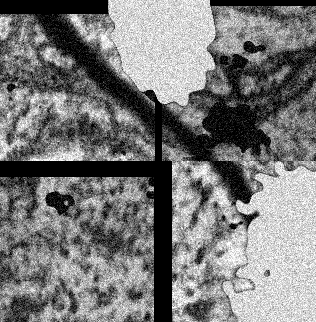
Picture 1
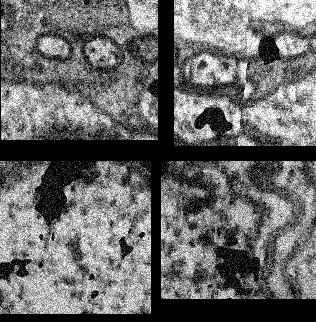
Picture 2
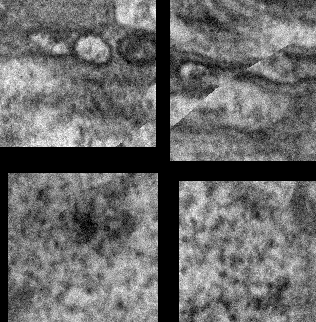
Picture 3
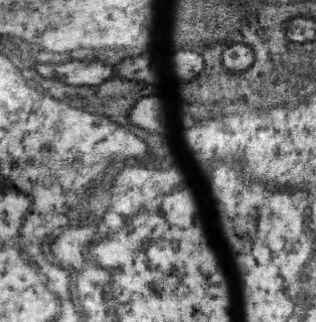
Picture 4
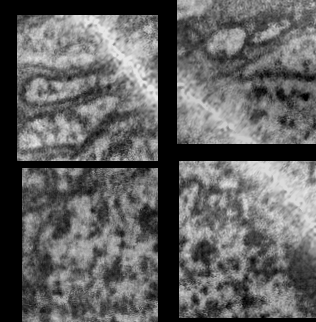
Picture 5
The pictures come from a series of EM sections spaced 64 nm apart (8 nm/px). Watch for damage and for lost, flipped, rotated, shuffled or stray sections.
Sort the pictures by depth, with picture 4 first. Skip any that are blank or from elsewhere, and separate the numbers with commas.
4, 2, 1, 3, 5

